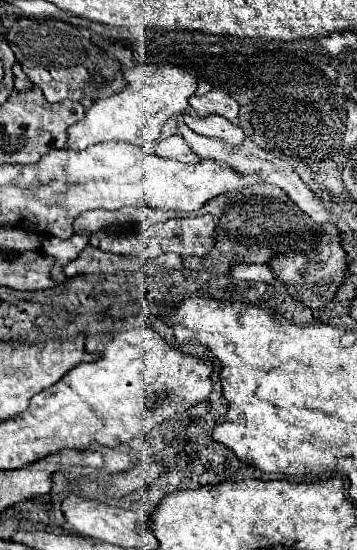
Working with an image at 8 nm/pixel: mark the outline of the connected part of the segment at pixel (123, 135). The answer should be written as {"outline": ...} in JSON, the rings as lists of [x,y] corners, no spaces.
{"outline":[[[138,63],[133,70],[127,72],[125,90],[121,90],[109,98],[95,100],[93,106],[85,112],[85,118],[69,128],[67,148],[83,150],[91,144],[109,142],[109,140],[133,142],[137,146],[151,144],[151,142],[155,142],[155,136],[149,136],[149,122],[151,122],[151,126],[155,122],[155,132],[161,132],[163,124],[177,114],[182,114],[179,120],[183,120],[183,116],[187,116],[187,114],[191,118],[200,118],[193,117],[192,110],[185,113],[189,106],[187,100],[195,92],[195,88],[197,88],[197,78],[191,76],[189,72],[181,70],[179,66]]]}

